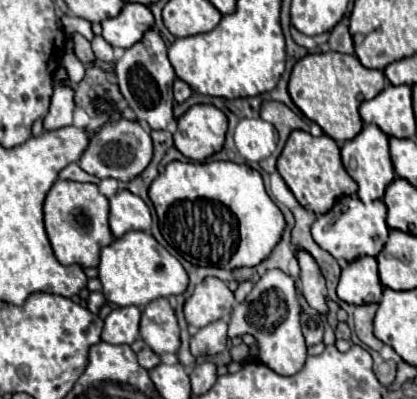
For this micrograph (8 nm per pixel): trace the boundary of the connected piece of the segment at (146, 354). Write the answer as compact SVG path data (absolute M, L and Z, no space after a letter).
M146 345L146 347L142 347L142 351L138 353L138 363L140 363L144 369L150 371L154 365L160 363L160 357Z

